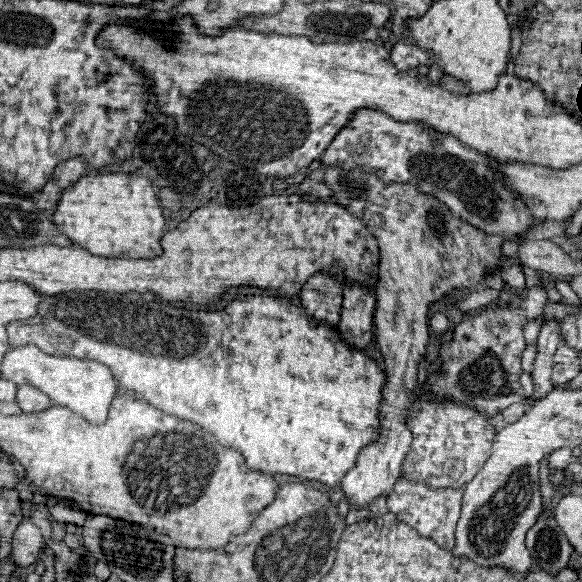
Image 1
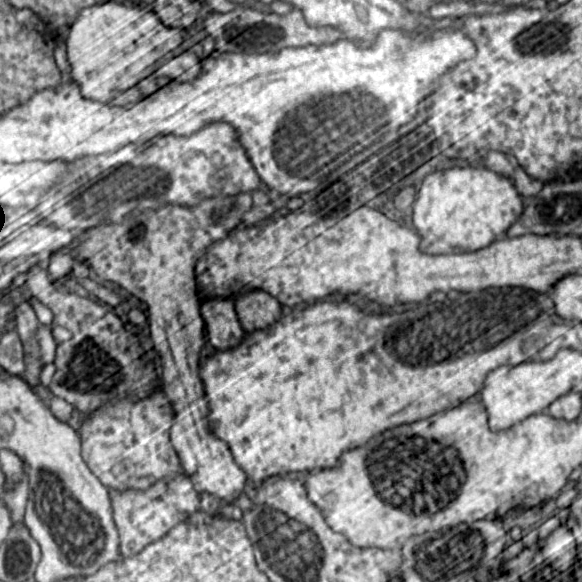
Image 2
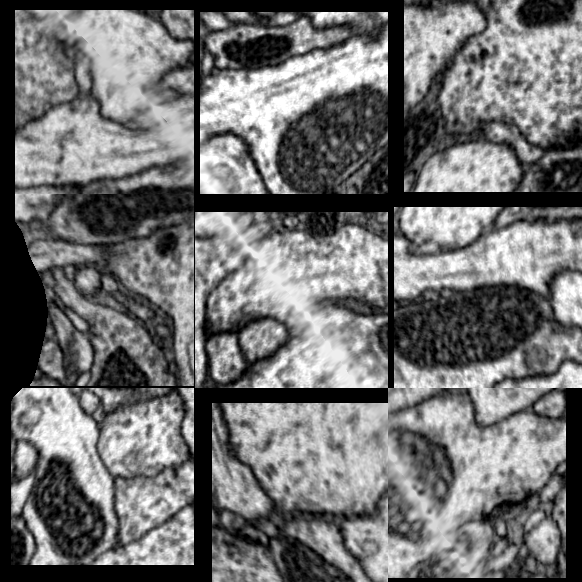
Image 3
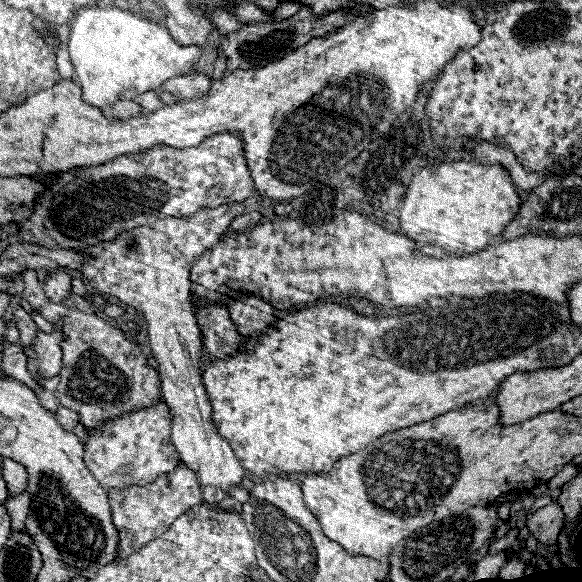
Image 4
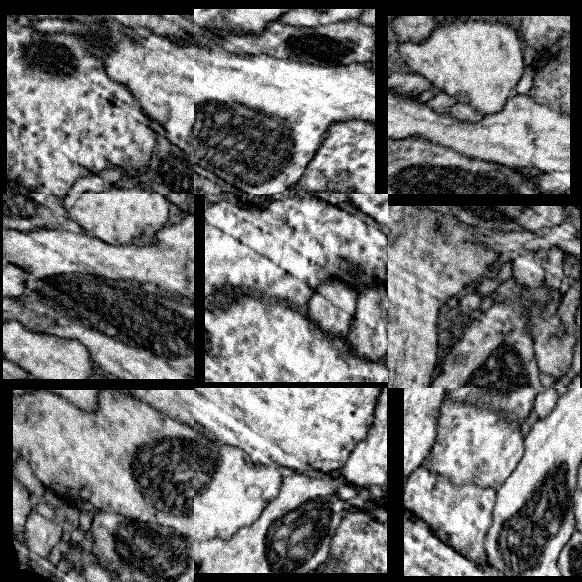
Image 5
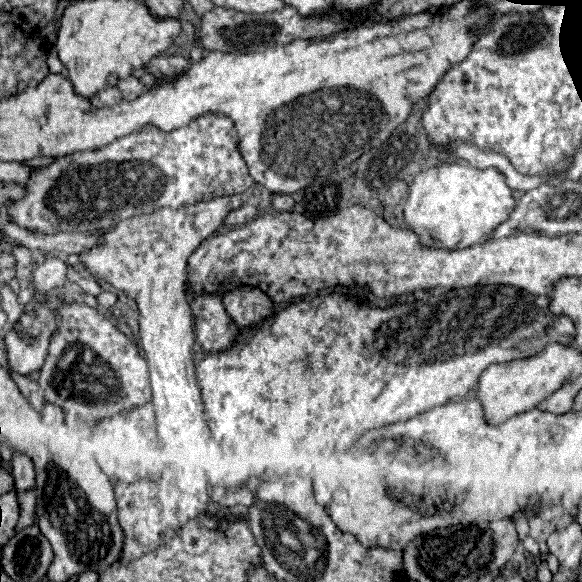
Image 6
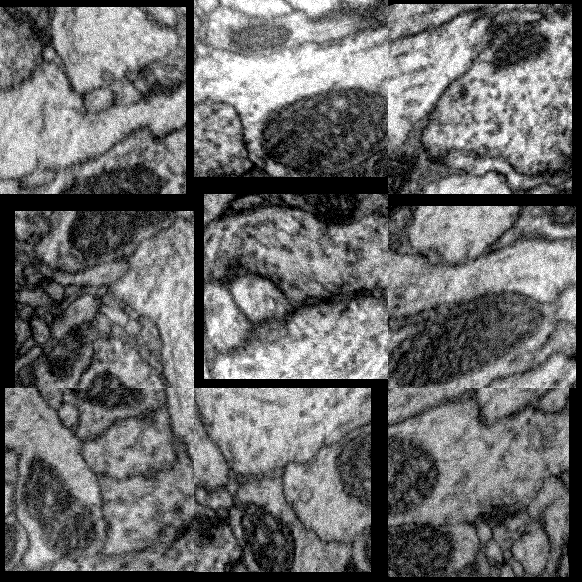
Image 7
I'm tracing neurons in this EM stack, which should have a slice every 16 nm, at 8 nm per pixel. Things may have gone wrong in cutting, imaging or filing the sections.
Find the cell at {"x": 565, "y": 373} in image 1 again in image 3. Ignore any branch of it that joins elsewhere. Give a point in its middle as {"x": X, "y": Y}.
{"x": 51, "y": 356}

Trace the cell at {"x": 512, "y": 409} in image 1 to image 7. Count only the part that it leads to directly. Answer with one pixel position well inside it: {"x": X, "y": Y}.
{"x": 70, "y": 415}

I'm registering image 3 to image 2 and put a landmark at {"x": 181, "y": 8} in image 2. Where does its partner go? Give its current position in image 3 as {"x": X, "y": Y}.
{"x": 188, "y": 22}

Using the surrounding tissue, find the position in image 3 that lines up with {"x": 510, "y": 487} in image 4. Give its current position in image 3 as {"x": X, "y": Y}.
{"x": 502, "y": 500}

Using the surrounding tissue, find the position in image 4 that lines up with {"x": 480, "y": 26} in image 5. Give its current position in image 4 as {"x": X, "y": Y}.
{"x": 115, "y": 12}

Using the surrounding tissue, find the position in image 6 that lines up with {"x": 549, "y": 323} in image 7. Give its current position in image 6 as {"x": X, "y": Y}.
{"x": 545, "y": 315}

